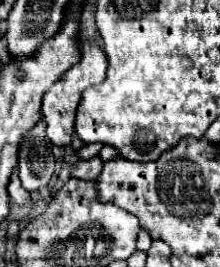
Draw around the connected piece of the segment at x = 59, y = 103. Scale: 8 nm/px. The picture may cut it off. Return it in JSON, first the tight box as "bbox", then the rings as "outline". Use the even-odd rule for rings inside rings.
{"bbox":[43,42,107,146],"outline":[[[81,42],[79,52],[83,54],[83,58],[69,68],[43,96],[43,120],[47,122],[47,138],[57,144],[57,146],[69,146],[71,144],[71,136],[73,136],[73,126],[75,126],[75,110],[81,102],[81,94],[85,88],[101,84],[105,80],[105,70],[107,70],[107,58],[105,52],[101,50],[101,46],[97,42]]]}

